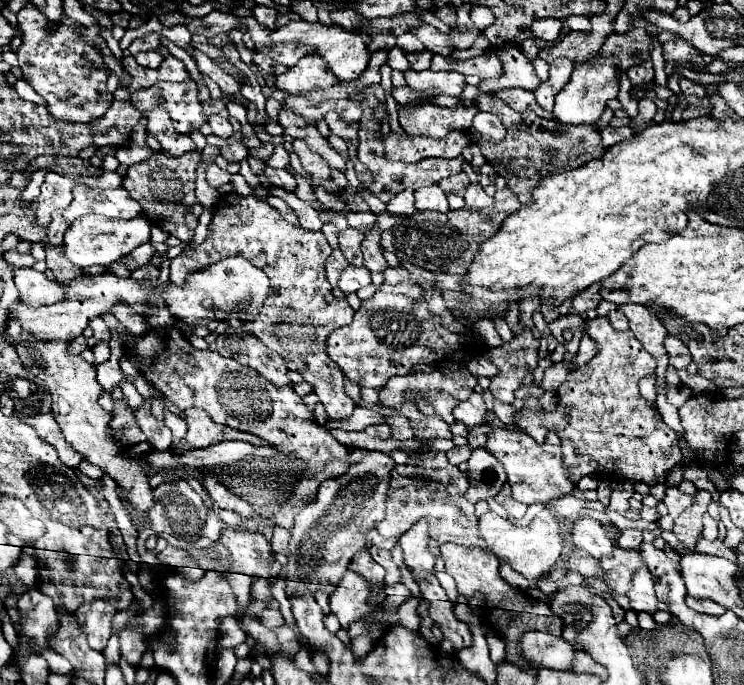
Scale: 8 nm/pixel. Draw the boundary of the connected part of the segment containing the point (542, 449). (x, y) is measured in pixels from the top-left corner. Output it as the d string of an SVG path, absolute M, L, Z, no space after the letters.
M493 429L487 433L485 449L503 463L511 493L521 503L549 503L575 491L575 485L565 477L565 469L561 465L561 439L553 431L547 433L545 443L537 443L531 435L521 431Z

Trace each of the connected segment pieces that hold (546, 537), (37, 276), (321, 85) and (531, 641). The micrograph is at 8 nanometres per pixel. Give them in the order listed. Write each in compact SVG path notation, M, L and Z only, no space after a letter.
M489 511L479 517L477 529L479 537L487 543L487 549L499 559L503 559L507 565L511 565L513 571L523 575L527 581L535 581L547 575L563 551L563 535L555 519L535 519L527 527L517 527L511 521L499 517L497 513Z
M23 267L15 269L15 285L19 289L19 301L29 307L53 305L63 299L63 289L57 281L49 281L43 273Z
M305 55L285 75L275 77L277 89L293 93L293 95L303 91L329 89L337 81L339 81L337 77L331 77L331 73L327 73L327 65L323 65L323 59L319 55Z
M529 631L521 637L519 645L523 645L523 653L527 653L533 669L569 669L575 655L571 643L551 633Z

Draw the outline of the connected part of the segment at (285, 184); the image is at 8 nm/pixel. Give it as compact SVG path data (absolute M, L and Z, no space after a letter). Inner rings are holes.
M266 167L261 175L267 177L271 181L272 185L295 193L297 183L294 177L285 169L272 169L270 167Z

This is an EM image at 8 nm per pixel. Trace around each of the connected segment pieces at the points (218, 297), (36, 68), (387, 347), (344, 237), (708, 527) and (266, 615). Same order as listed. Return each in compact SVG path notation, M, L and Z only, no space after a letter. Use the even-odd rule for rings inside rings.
M229 257L215 265L205 267L201 271L191 273L187 277L185 287L177 287L175 283L169 281L167 291L163 293L163 299L167 301L167 307L175 319L185 321L187 325L209 325L209 321L219 321L229 313L245 311L249 315L257 315L263 301L267 299L267 291L269 291L269 279L261 269L253 267L243 257ZM205 299L213 301L211 309L207 309L203 305ZM237 301L249 301L249 307L241 307L241 305L237 305Z
M27 3L27 7L17 13L17 19L23 36L23 45L17 51L19 67L29 85L49 103L49 113L55 119L81 123L103 117L103 113L111 107L113 95L105 89L107 77L101 53L83 41L83 27L63 17L61 23L53 27L53 33L47 33L47 17L33 3Z
M387 267L382 271L384 284L381 289L381 305L361 307L353 321L327 339L329 357L341 367L345 377L359 387L379 389L395 375L411 373L413 365L433 365L447 355L463 349L463 335L451 333L441 325L439 317L431 315L423 289L409 281L409 273L403 267Z
M345 229L339 233L339 249L345 253L345 257L349 259L351 265L357 265L361 267L363 265L363 259L361 259L361 251L359 251L359 243L361 243L363 235L355 229Z
M705 513L705 515L703 515L703 521L705 521L703 537L705 537L705 539L709 539L709 541L717 539L717 521L715 521L715 519L713 519L709 513Z
M275 599L269 601L269 605L261 611L259 621L261 621L265 627L279 627L279 625L285 623L285 621L283 621L283 615L281 615L281 611L279 611L279 603L277 603Z

